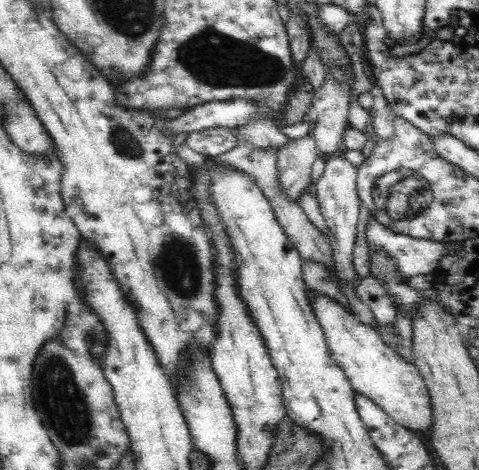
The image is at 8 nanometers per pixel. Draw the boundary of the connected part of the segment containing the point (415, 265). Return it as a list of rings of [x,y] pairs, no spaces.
[[[373,216],[365,233],[369,248],[376,251],[382,249],[386,255],[390,255],[397,263],[397,272],[404,278],[435,274],[448,246],[445,242],[396,234],[382,226]]]

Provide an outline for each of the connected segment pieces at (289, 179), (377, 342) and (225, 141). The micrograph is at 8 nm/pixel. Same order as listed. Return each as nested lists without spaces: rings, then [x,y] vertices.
[[[312,132],[295,135],[277,154],[276,168],[279,187],[289,200],[298,201],[304,188],[310,185],[310,172],[319,152]]]
[[[313,288],[307,290],[312,311],[320,324],[332,360],[341,368],[358,394],[374,402],[400,426],[412,432],[431,430],[432,413],[429,390],[416,365],[402,359],[396,351],[384,343],[378,331],[365,327],[351,312],[345,310],[334,298]]]
[[[212,127],[196,135],[188,135],[185,144],[191,150],[209,157],[230,151],[238,145],[238,140],[230,128]]]

